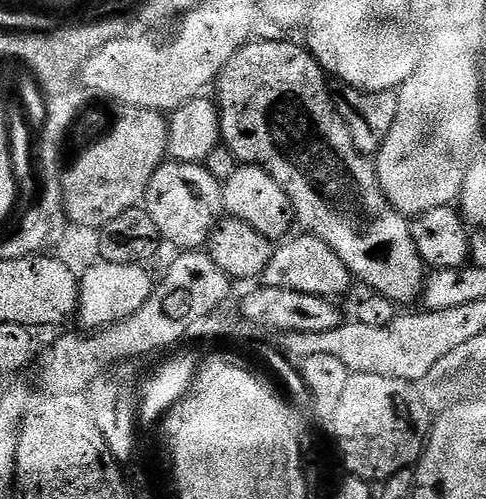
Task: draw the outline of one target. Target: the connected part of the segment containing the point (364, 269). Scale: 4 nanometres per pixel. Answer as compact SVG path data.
M273 40L246 43L241 50L231 58L229 65L225 65L225 69L220 73L217 80L217 88L219 87L219 95L217 94L219 133L222 142L239 158L240 164L261 167L264 171L271 174L273 181L277 181L277 185L281 185L281 189L285 189L298 226L300 223L300 225L303 226L300 228L302 228L306 234L316 235L318 239L325 241L325 245L329 245L329 249L333 249L333 253L337 253L337 257L341 257L341 261L345 261L345 265L351 270L352 276L354 276L358 282L360 279L360 281L367 286L367 289L370 289L374 294L389 297L397 305L411 303L414 299L416 302L423 294L425 264L421 253L417 253L417 245L413 245L411 225L408 216L402 215L400 211L397 211L395 206L388 201L379 184L374 162L372 162L368 156L361 154L357 149L357 145L353 145L353 137L349 133L349 125L345 125L341 113L335 108L333 91L330 86L327 88L327 81L329 81L328 76L306 46L300 45L300 47L298 47L297 44L289 43L289 41L275 42Z

